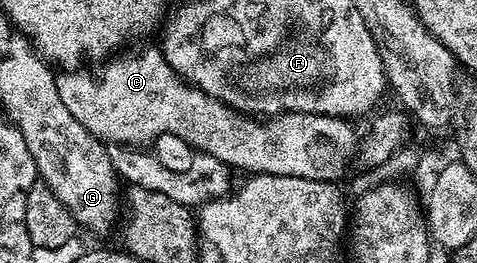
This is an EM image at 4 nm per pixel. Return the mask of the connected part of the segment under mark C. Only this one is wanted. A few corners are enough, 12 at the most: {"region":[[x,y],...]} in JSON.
{"region":[[158,45],[56,73],[105,144],[168,134],[232,171],[340,181],[345,118],[240,114]]}

